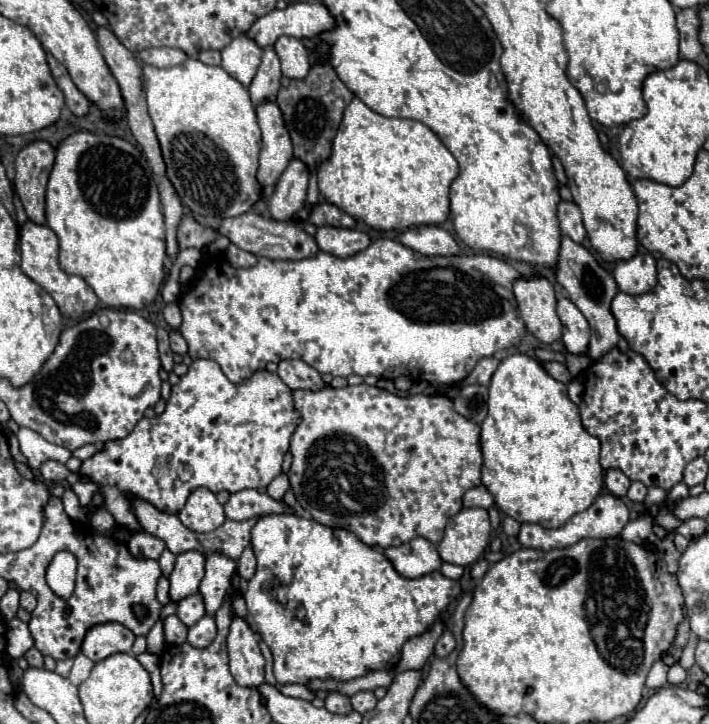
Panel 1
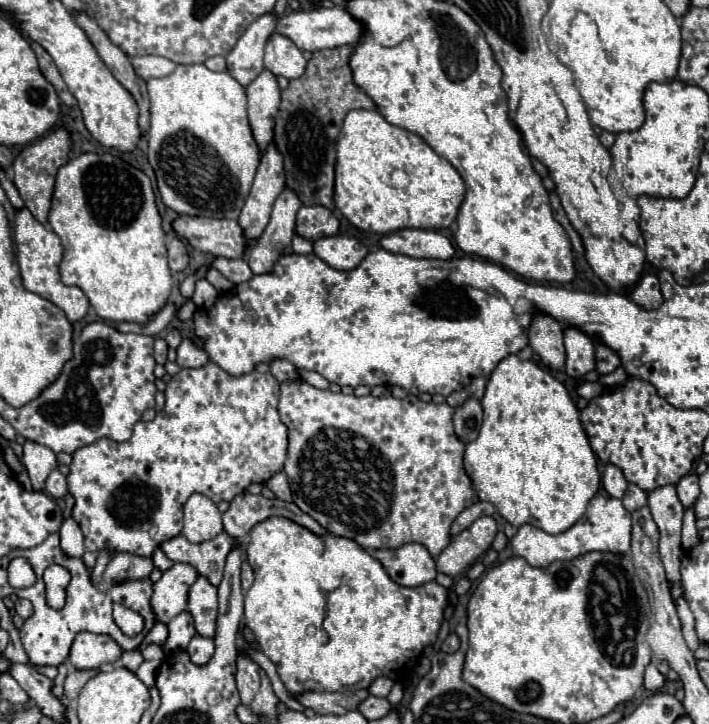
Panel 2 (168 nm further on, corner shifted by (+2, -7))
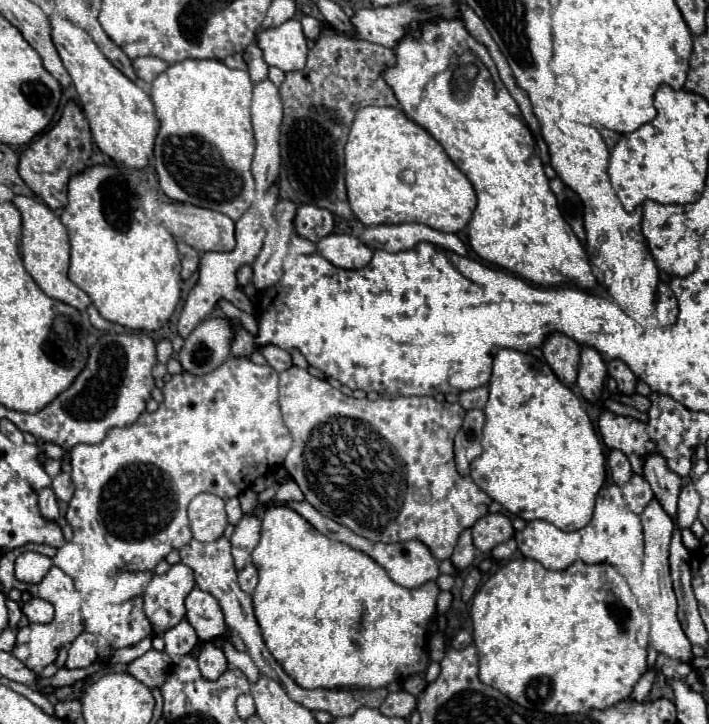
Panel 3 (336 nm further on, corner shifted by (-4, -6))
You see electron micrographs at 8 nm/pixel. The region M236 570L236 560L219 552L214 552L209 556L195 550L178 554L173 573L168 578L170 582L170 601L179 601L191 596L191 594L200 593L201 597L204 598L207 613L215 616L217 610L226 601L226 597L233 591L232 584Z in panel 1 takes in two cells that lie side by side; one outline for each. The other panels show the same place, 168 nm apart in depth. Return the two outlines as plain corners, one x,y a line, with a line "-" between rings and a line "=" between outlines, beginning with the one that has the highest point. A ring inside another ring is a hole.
189,550
178,554
173,573
169,575
170,601
179,601
196,594
205,575
206,555
=
219,552
206,556
205,575
201,579
198,593
204,598
207,613
215,616
226,597
233,591
236,570
236,560

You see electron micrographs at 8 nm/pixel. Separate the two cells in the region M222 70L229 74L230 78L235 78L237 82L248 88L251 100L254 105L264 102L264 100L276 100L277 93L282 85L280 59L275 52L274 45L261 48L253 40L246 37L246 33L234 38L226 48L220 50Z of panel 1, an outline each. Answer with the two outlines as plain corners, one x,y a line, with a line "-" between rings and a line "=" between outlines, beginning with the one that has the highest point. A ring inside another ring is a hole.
246,33
234,38
226,48
220,50
222,70
235,78
237,82
248,88
259,67
262,56
262,48
253,40
246,37
=
274,45
262,48
261,62
257,73
253,78
248,92
254,105
264,102
264,100
276,100
277,93
282,85
280,59
275,52

